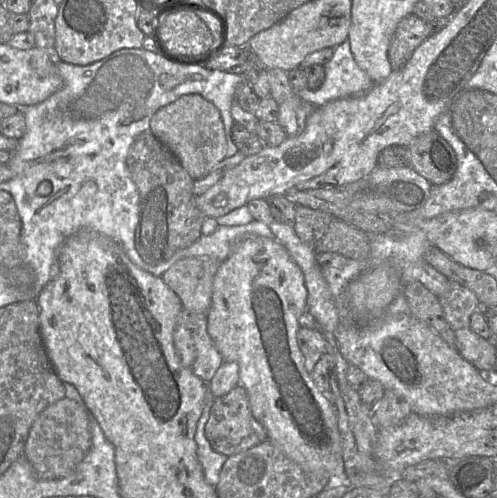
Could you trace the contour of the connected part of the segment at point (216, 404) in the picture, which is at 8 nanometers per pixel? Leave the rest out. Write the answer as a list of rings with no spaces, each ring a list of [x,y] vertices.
[[[237,384],[226,395],[214,398],[205,425],[205,436],[211,448],[227,457],[252,448],[265,440],[267,433],[252,415],[246,390]]]

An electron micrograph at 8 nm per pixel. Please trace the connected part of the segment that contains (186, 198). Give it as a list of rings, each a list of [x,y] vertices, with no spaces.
[[[151,130],[136,137],[126,156],[126,165],[139,195],[139,218],[135,230],[136,250],[146,263],[156,265],[165,262],[179,250],[189,247],[202,234],[213,230],[216,220],[207,218],[195,204],[194,179]]]

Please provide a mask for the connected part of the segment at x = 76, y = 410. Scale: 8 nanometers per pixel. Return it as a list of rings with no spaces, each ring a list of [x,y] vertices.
[[[66,397],[48,406],[33,422],[23,456],[41,479],[59,479],[71,475],[91,447],[89,412]]]

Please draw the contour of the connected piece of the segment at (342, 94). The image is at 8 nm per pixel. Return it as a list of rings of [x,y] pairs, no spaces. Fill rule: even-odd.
[[[348,40],[334,48],[332,58],[323,66],[323,84],[317,90],[306,88],[297,92],[300,99],[312,106],[320,107],[337,99],[359,96],[374,84],[356,63]]]

